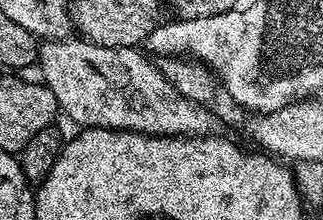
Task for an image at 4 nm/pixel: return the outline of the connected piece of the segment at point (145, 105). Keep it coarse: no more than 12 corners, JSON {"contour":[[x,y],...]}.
{"contour":[[43,41],[36,66],[75,127],[187,138],[214,111],[141,49]]}

